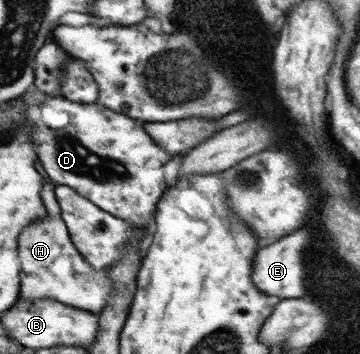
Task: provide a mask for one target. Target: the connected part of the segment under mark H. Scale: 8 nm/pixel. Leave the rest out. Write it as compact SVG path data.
M46 179L42 200L45 202L46 211L49 212L48 217L34 221L20 234L18 254L21 263L21 290L18 299L33 301L47 298L95 315L102 314L112 304L111 294L113 296L116 293L112 270L108 268L94 270L76 250L61 217L55 188L56 184Z

